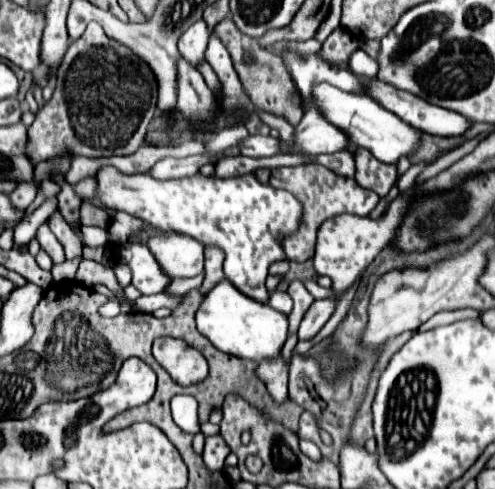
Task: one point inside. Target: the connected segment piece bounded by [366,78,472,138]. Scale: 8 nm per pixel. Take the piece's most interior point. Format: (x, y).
(431, 119)

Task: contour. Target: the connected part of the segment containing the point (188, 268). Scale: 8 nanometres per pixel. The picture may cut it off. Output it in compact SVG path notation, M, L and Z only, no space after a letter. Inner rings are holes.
M158 234L148 240L148 246L170 278L196 276L204 268L204 246L188 236Z

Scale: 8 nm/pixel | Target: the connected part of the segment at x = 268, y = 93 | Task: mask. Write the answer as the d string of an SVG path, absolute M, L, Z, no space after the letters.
M230 18L222 20L214 28L214 32L222 38L226 48L230 50L230 56L232 56L234 68L238 72L238 78L242 82L242 88L248 94L248 98L252 100L252 104L258 110L264 110L264 112L270 112L270 114L276 114L276 116L284 116L292 126L296 126L302 120L304 110L302 110L298 90L294 88L294 82L292 82L282 58L276 56L274 52L262 48L258 44L258 40L250 40L250 36L244 36Z

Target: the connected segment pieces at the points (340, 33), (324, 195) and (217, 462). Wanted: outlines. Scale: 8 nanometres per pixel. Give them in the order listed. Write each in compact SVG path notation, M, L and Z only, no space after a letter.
M336 28L324 42L324 48L320 50L320 54L324 54L328 58L328 62L332 64L340 64L340 66L348 66L348 56L358 48L358 40L346 32L344 28Z
M302 164L302 166L294 166L294 168L274 168L272 176L270 176L270 184L274 188L284 188L284 190L292 192L304 206L304 218L300 222L300 230L294 236L284 240L284 252L286 252L288 260L294 260L294 262L304 262L314 256L316 232L324 220L328 220L332 216L340 216L340 214L368 216L380 200L380 196L376 196L376 192L368 192L368 190L360 188L354 178L338 176L320 164Z
M208 436L206 438L202 458L204 458L204 464L210 472L220 472L224 468L224 460L228 454L230 454L230 448L220 436Z

